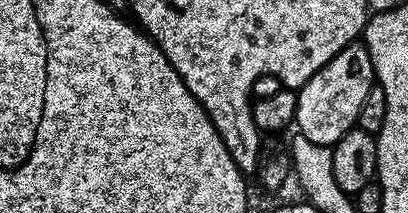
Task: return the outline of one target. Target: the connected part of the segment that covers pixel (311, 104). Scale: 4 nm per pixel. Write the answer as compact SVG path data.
M346 46L333 56L333 60L329 60L329 64L325 64L325 68L318 70L305 85L299 87L294 121L298 133L313 140L313 144L334 146L347 130L358 123L361 104L365 104L365 96L369 96L369 88L374 85L375 69L366 46Z

